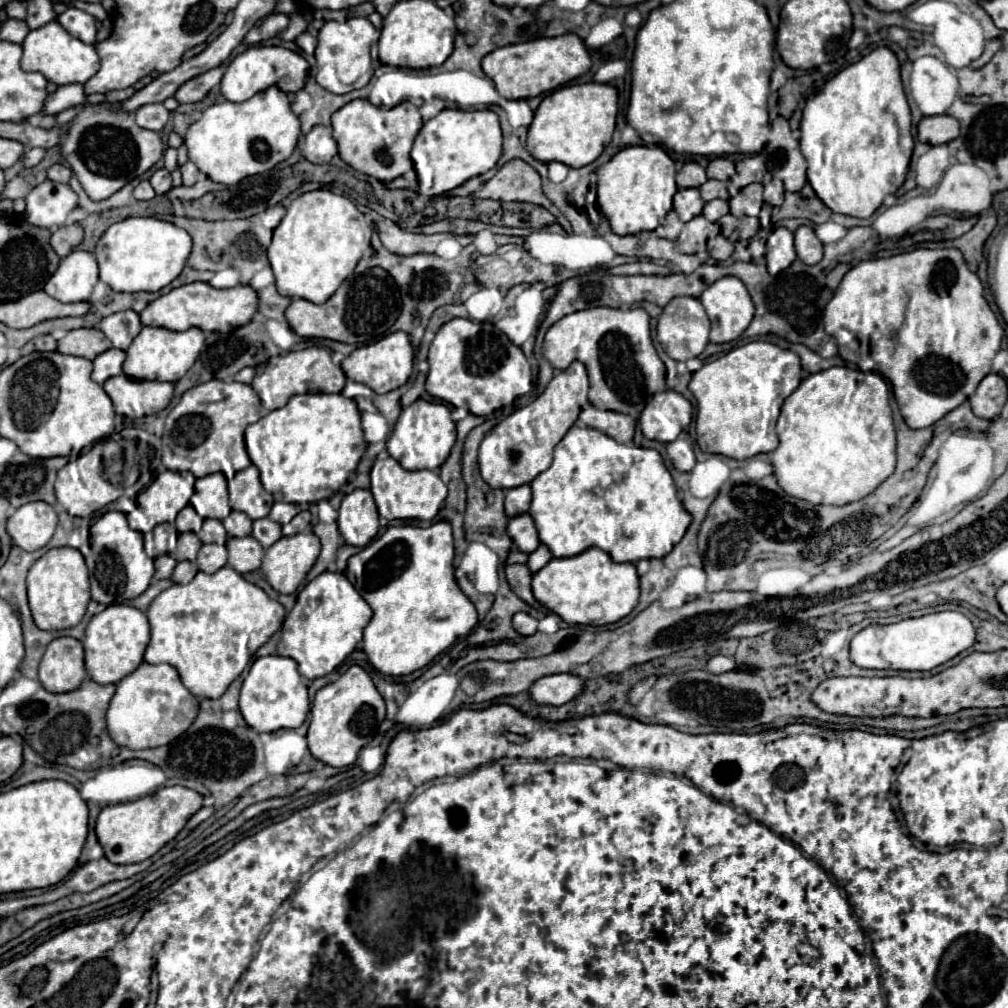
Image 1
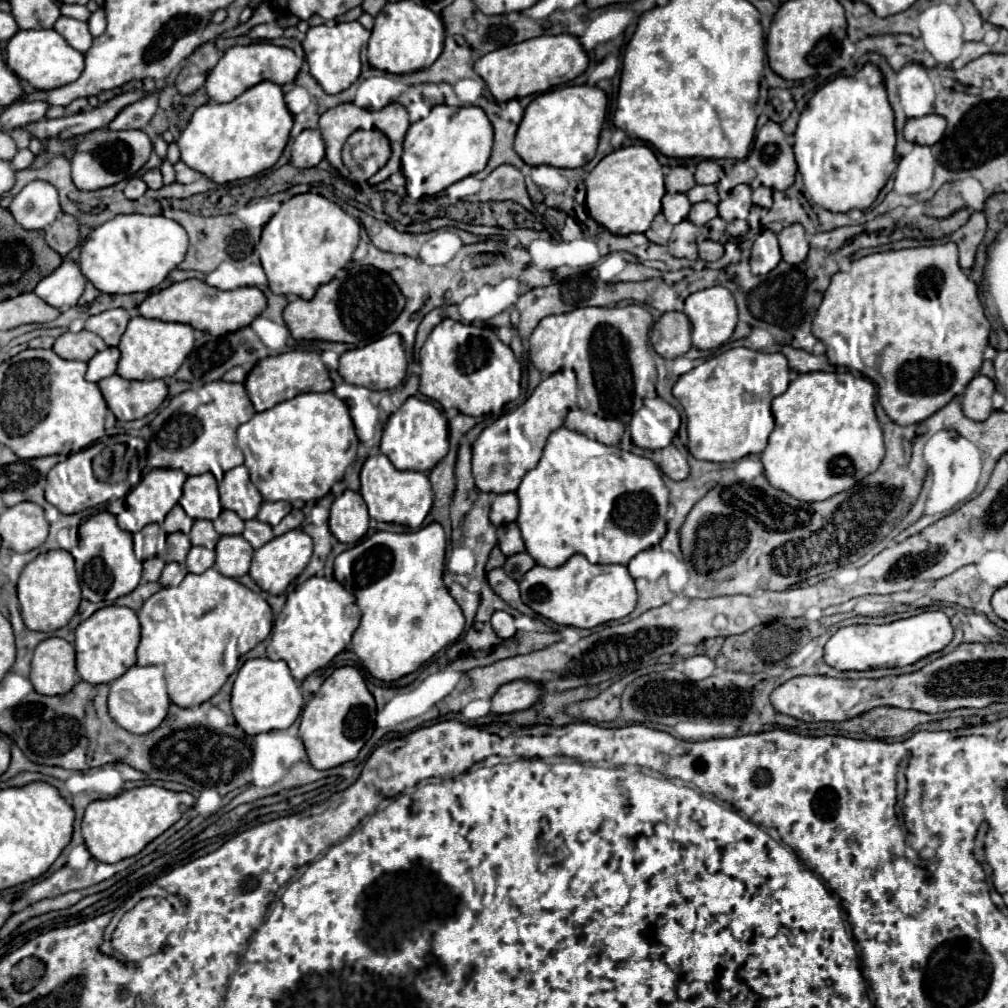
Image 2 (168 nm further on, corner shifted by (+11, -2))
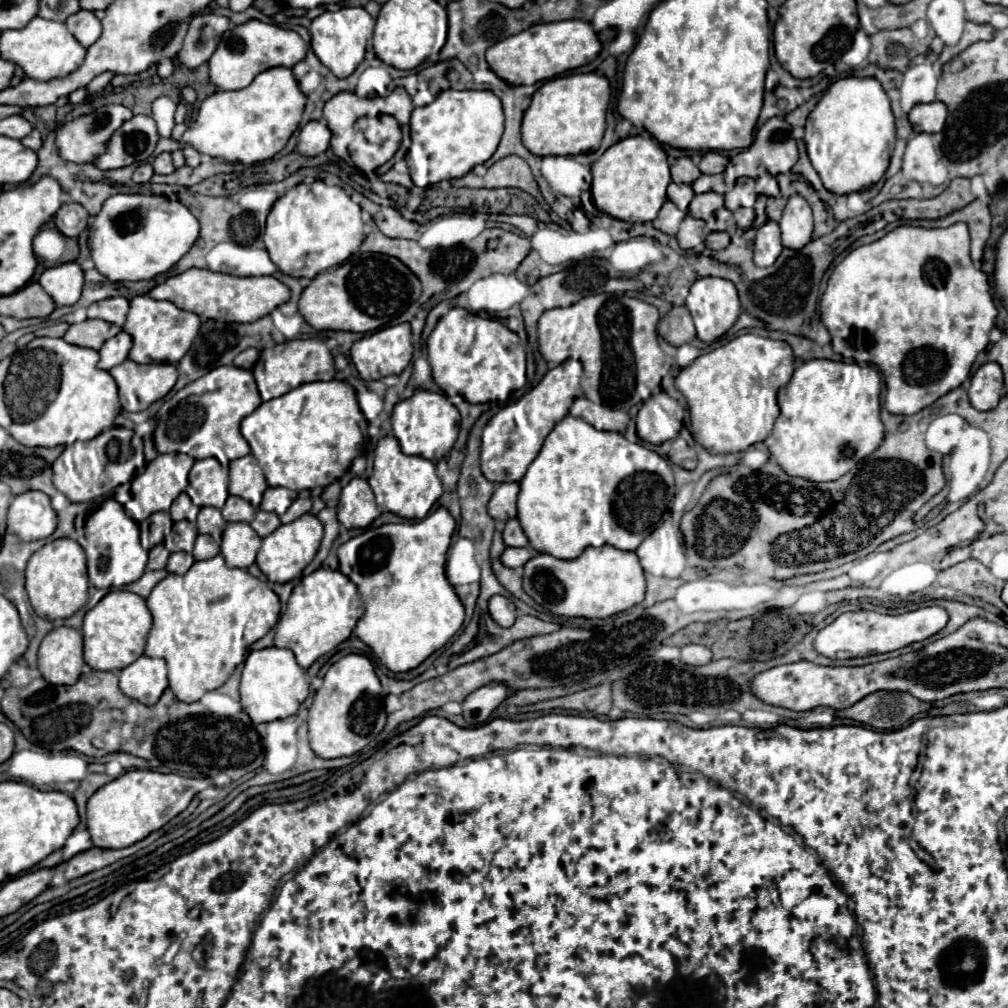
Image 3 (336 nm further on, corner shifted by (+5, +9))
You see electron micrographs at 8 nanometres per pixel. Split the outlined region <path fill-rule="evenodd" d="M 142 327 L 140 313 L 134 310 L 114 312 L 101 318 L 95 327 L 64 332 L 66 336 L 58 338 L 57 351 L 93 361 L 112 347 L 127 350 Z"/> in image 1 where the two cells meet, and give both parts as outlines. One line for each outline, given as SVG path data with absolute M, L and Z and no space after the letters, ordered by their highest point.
M124 310L101 318L96 327L106 334L108 340L112 342L112 347L125 351L136 335L142 331L143 325L140 313L134 310Z
M97 327L72 329L58 338L57 351L60 354L79 356L93 361L102 352L112 348L112 342Z

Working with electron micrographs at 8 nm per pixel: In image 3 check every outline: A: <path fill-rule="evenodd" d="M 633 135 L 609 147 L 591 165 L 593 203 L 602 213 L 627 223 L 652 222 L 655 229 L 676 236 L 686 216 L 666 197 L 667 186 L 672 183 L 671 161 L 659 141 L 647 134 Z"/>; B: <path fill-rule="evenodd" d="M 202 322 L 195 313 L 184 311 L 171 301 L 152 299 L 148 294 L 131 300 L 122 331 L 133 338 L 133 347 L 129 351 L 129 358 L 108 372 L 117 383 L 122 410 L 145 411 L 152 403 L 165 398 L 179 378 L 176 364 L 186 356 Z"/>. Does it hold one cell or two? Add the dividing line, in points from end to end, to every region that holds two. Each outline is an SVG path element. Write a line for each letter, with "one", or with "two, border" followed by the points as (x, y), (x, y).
A: two, border (668, 200), (660, 207), (652, 221)
B: two, border (127, 358), (142, 363), (170, 362), (175, 364)

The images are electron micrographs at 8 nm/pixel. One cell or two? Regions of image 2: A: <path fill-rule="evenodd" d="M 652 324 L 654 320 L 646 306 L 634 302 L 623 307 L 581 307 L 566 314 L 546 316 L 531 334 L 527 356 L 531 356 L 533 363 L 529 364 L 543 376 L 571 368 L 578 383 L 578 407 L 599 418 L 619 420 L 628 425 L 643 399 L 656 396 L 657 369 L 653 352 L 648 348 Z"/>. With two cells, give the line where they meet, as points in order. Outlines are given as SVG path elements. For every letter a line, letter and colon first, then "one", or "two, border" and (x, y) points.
A: one

